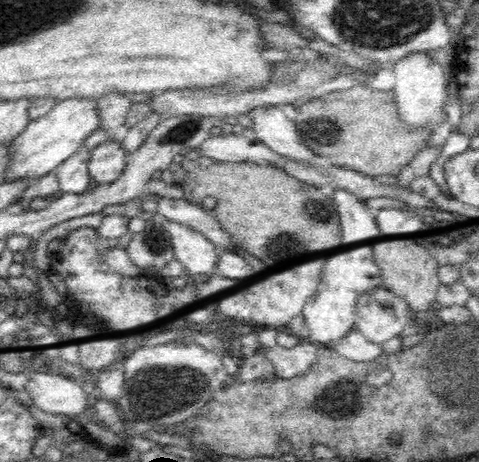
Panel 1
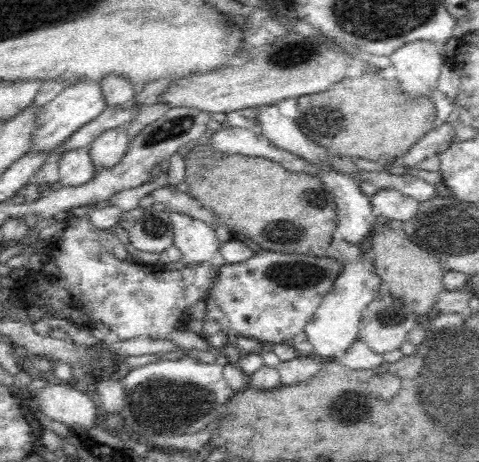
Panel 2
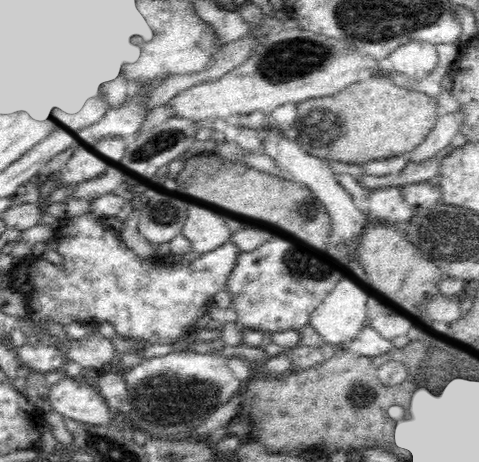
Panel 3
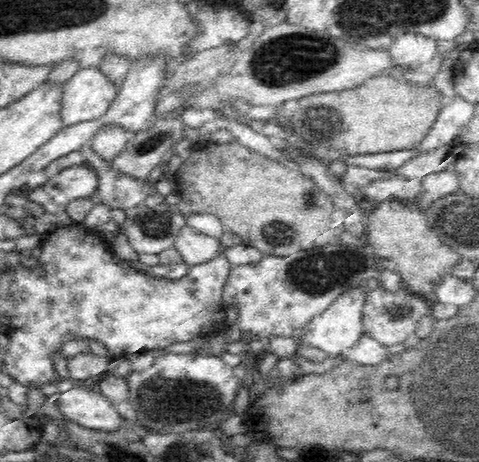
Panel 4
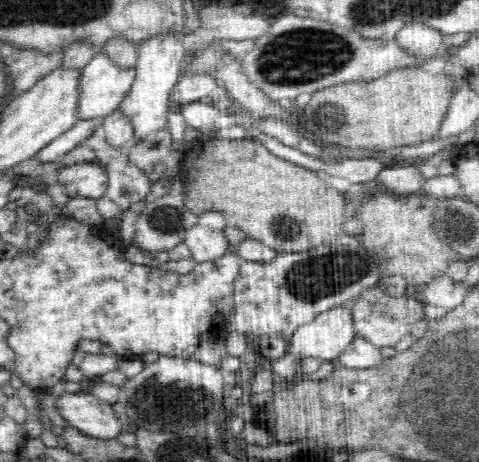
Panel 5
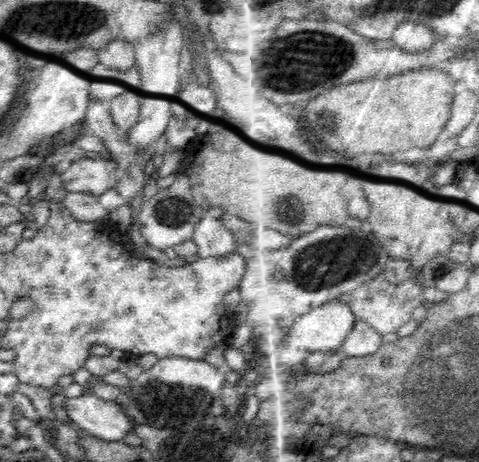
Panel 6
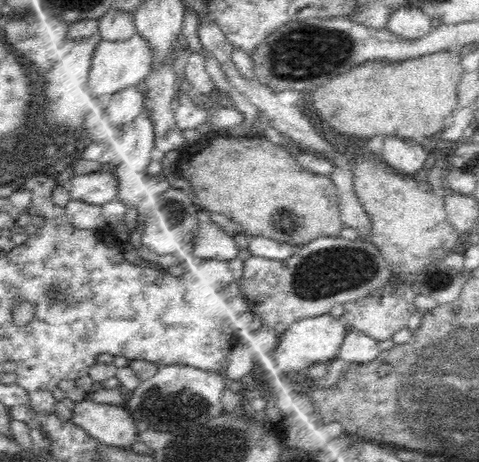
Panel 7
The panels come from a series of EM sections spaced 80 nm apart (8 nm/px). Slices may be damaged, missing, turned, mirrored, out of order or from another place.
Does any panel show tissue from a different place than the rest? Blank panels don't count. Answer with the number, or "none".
none

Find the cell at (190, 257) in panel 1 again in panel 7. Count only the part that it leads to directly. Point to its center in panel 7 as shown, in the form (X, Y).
(208, 242)

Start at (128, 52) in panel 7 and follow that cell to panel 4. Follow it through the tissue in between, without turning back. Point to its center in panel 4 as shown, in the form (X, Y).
(88, 95)

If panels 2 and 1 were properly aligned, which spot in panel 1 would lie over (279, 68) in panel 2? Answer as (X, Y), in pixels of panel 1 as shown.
(281, 77)

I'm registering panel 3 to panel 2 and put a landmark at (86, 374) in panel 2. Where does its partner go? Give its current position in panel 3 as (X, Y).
(90, 367)

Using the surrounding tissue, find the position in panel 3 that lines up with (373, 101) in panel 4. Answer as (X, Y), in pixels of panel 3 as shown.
(375, 103)

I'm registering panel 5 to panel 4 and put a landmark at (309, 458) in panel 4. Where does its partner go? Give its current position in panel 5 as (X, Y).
(303, 461)

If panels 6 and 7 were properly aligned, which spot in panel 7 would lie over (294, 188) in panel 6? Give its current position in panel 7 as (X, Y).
(287, 202)

